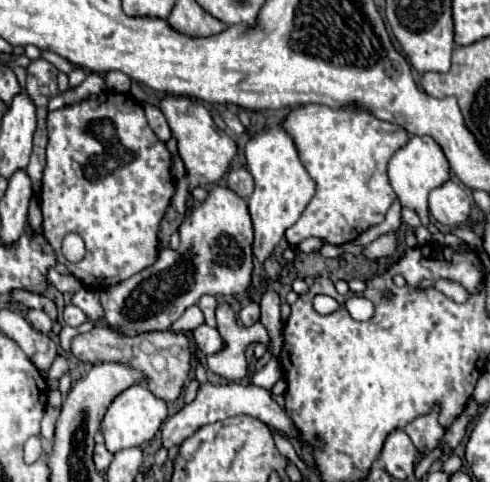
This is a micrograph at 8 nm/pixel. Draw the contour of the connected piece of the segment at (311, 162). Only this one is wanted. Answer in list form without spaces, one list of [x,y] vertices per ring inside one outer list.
[[[312,103],[294,109],[286,117],[284,129],[294,139],[300,161],[316,181],[316,195],[284,235],[292,247],[308,237],[318,237],[324,243],[342,247],[372,225],[384,221],[386,211],[396,199],[388,183],[386,165],[390,157],[408,143],[406,129],[380,121],[364,111],[336,111]]]

